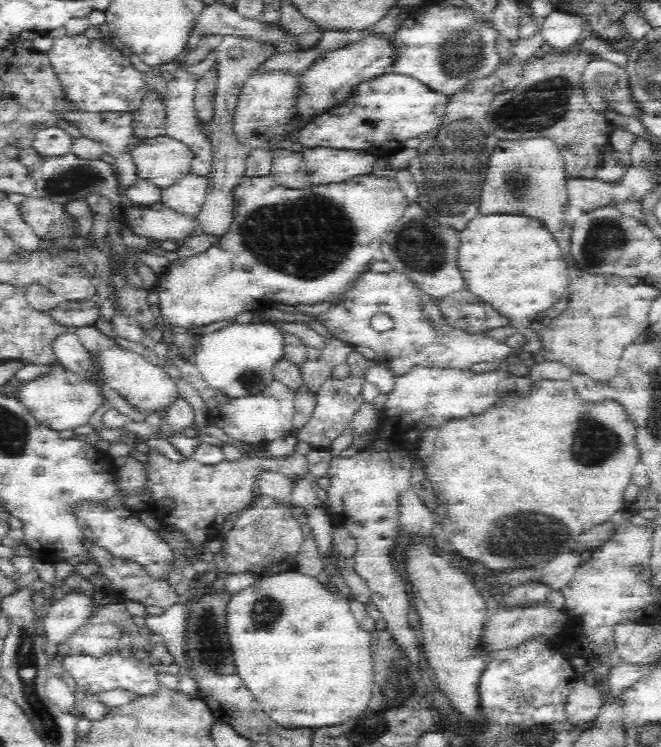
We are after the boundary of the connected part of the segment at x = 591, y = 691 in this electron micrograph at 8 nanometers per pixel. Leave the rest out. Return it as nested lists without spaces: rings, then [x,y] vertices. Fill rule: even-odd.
[[[580,676],[573,684],[565,711],[570,722],[576,726],[586,727],[597,717],[603,702],[602,691],[587,684]]]

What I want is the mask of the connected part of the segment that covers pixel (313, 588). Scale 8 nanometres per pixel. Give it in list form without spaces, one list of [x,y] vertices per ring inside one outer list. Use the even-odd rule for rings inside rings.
[[[297,570],[286,571],[255,580],[254,584],[231,595],[231,598],[227,600],[226,616],[224,617],[226,617],[226,641],[230,645],[230,652],[234,654],[232,658],[236,660],[234,664],[236,664],[238,676],[244,680],[246,688],[254,694],[254,698],[260,702],[263,712],[266,710],[264,713],[268,718],[278,722],[280,726],[316,729],[325,726],[338,726],[346,721],[353,723],[356,716],[368,706],[370,698],[372,698],[372,682],[374,682],[372,680],[374,666],[372,666],[372,650],[370,650],[370,646],[372,646],[371,633],[362,630],[362,627],[358,626],[358,622],[354,620],[348,596],[341,592],[330,592],[314,576],[306,576]]]

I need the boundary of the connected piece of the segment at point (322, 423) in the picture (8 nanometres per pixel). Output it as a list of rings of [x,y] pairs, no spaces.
[[[355,350],[348,355],[346,362],[351,373],[347,378],[328,378],[322,384],[317,393],[318,400],[312,418],[298,431],[297,440],[308,442],[316,449],[330,449],[332,441],[336,440],[344,432],[344,428],[349,426],[354,414],[362,406],[364,402],[362,399],[362,388],[365,381],[360,374],[368,366],[368,359],[365,359]]]

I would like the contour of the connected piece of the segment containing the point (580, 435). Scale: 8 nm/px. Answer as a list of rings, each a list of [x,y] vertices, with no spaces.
[[[540,380],[534,382],[534,390],[526,398],[506,398],[498,410],[486,410],[486,414],[478,418],[458,418],[454,422],[446,422],[438,430],[438,440],[434,446],[432,456],[426,462],[426,478],[434,486],[436,504],[438,504],[438,533],[447,541],[447,548],[455,550],[464,558],[470,558],[474,562],[482,562],[490,570],[518,570],[526,566],[541,567],[562,550],[573,549],[576,538],[584,532],[588,532],[592,526],[607,522],[612,514],[621,512],[624,504],[624,490],[631,484],[633,470],[638,463],[639,451],[636,445],[635,426],[631,425],[626,412],[618,406],[618,402],[600,402],[590,404],[582,400],[572,387],[570,380]]]

